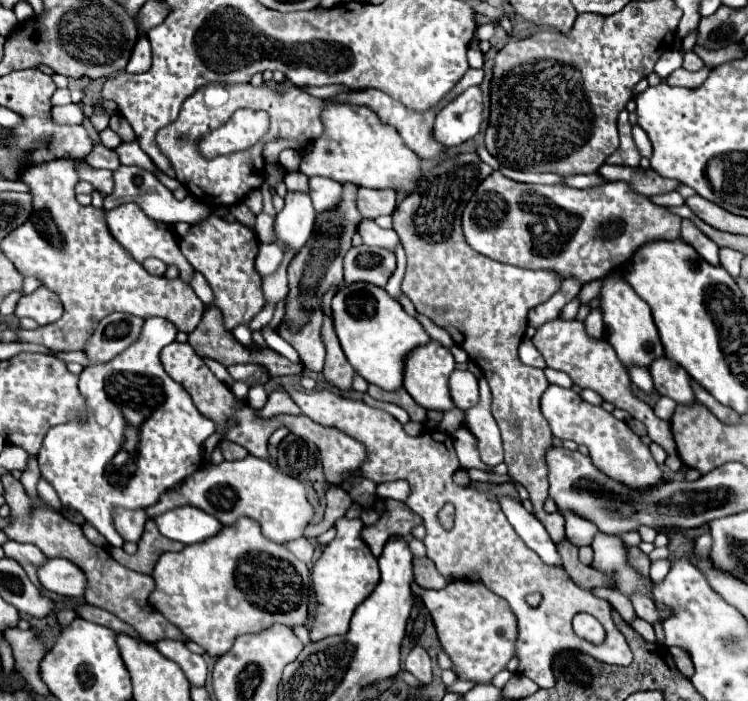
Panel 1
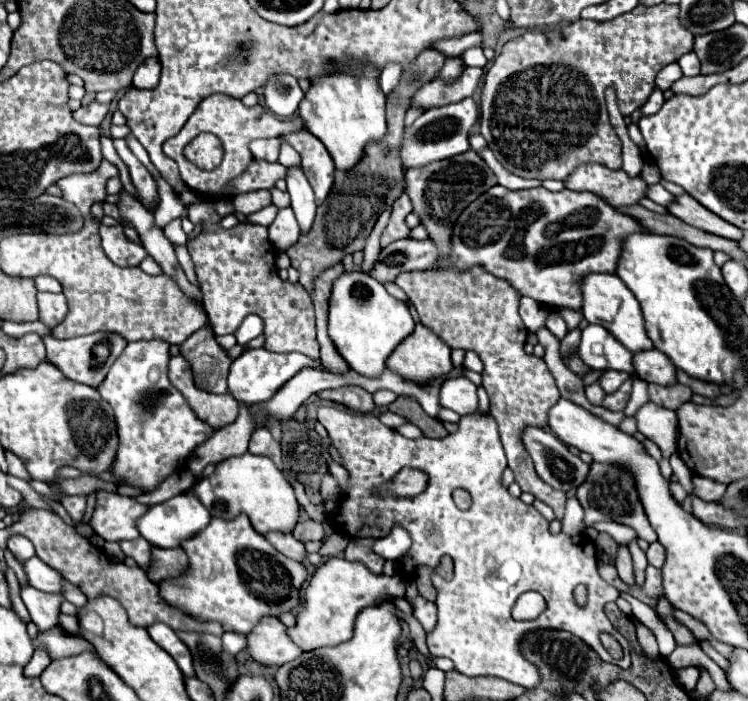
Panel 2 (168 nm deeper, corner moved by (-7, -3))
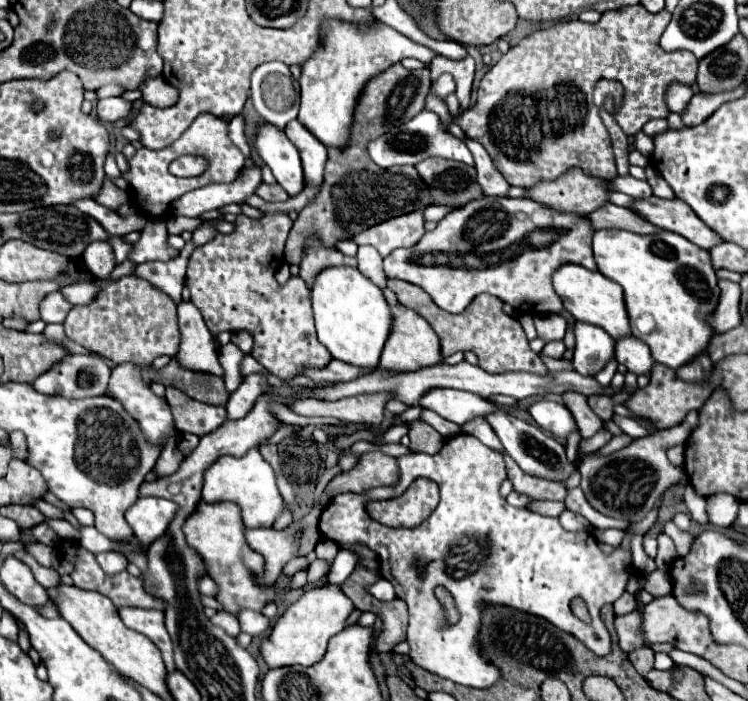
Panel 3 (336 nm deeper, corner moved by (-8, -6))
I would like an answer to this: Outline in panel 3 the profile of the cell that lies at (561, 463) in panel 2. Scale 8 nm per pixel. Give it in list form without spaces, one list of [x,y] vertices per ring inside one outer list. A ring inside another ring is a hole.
[[[492,411],[486,415],[486,421],[488,425],[494,429],[494,433],[498,435],[500,443],[504,445],[504,451],[520,465],[520,469],[524,473],[530,473],[530,475],[538,475],[542,479],[550,479],[550,481],[566,481],[568,475],[572,471],[576,471],[574,465],[568,463],[566,459],[566,451],[564,451],[564,445],[558,443],[556,439],[552,439],[550,435],[546,435],[544,431],[540,431],[536,425],[530,425],[518,417],[514,417],[512,413],[508,411]]]

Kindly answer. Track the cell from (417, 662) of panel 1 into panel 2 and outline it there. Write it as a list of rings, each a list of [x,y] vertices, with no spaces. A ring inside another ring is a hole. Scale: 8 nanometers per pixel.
[[[413,580],[407,582],[407,594],[405,594],[405,598],[407,598],[409,604],[413,606],[413,614],[415,614],[415,618],[421,622],[425,634],[433,632],[433,628],[435,628],[435,624],[437,624],[437,604],[425,600],[425,598],[419,594],[419,590],[417,590],[417,586],[415,586]]]

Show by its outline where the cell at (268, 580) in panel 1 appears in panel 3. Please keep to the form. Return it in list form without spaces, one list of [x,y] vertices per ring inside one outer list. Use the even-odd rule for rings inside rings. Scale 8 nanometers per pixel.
[[[200,501],[194,513],[184,521],[184,535],[190,547],[194,547],[210,573],[218,583],[218,601],[224,605],[224,611],[238,615],[240,609],[260,611],[266,603],[274,601],[276,587],[264,589],[260,585],[264,577],[264,559],[252,551],[244,539],[244,523],[240,507],[236,503],[204,503]]]

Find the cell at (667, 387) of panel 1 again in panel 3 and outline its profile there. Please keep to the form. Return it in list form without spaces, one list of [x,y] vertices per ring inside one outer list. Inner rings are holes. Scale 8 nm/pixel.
[[[620,337],[616,339],[616,361],[622,363],[628,371],[642,375],[652,371],[652,355],[648,351],[648,345],[640,343],[636,337]]]

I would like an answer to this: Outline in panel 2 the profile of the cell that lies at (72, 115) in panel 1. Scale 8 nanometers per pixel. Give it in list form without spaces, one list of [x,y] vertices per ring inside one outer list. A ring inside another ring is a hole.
[[[91,102],[89,106],[81,106],[79,110],[73,112],[75,120],[79,120],[81,124],[91,124],[91,126],[99,126],[101,120],[105,118],[109,106],[107,104],[99,104],[99,102]]]

